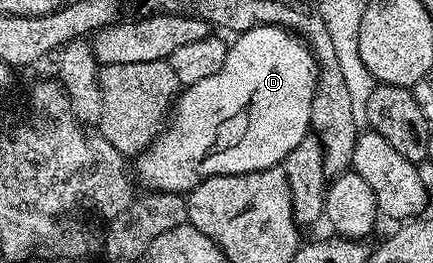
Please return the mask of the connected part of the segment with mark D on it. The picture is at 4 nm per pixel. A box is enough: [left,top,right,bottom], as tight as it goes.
[135,23,316,193]

